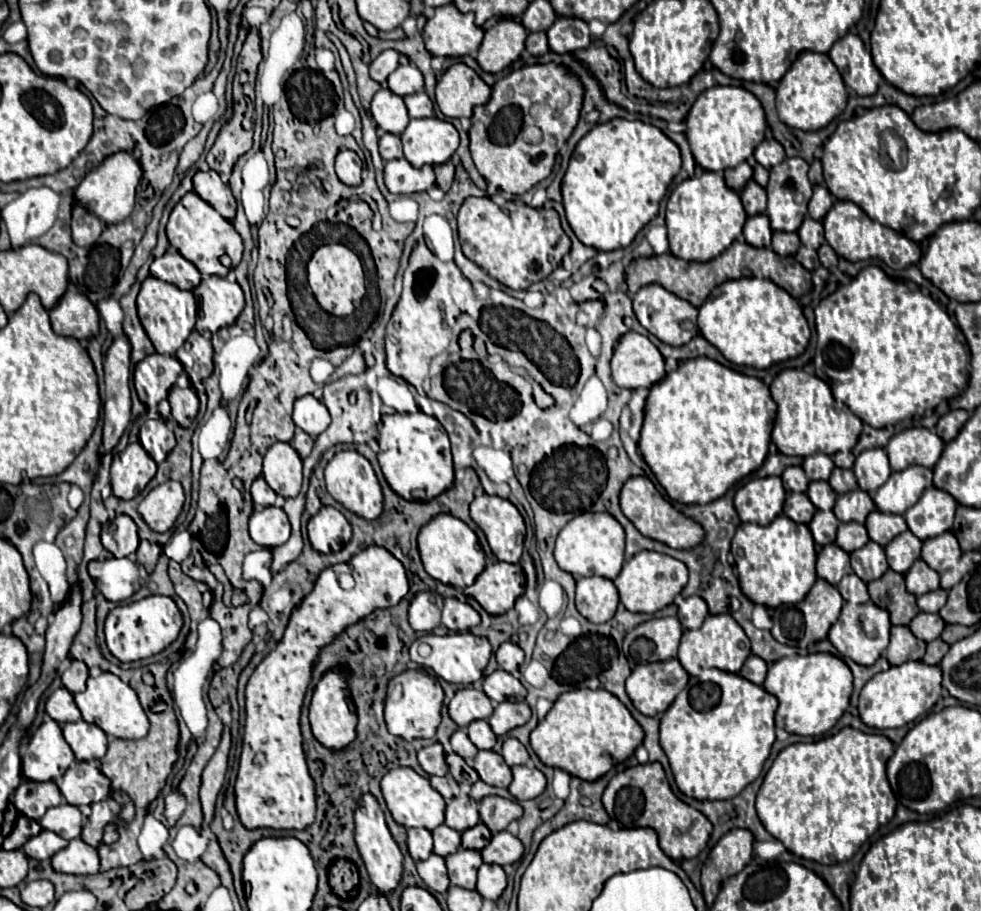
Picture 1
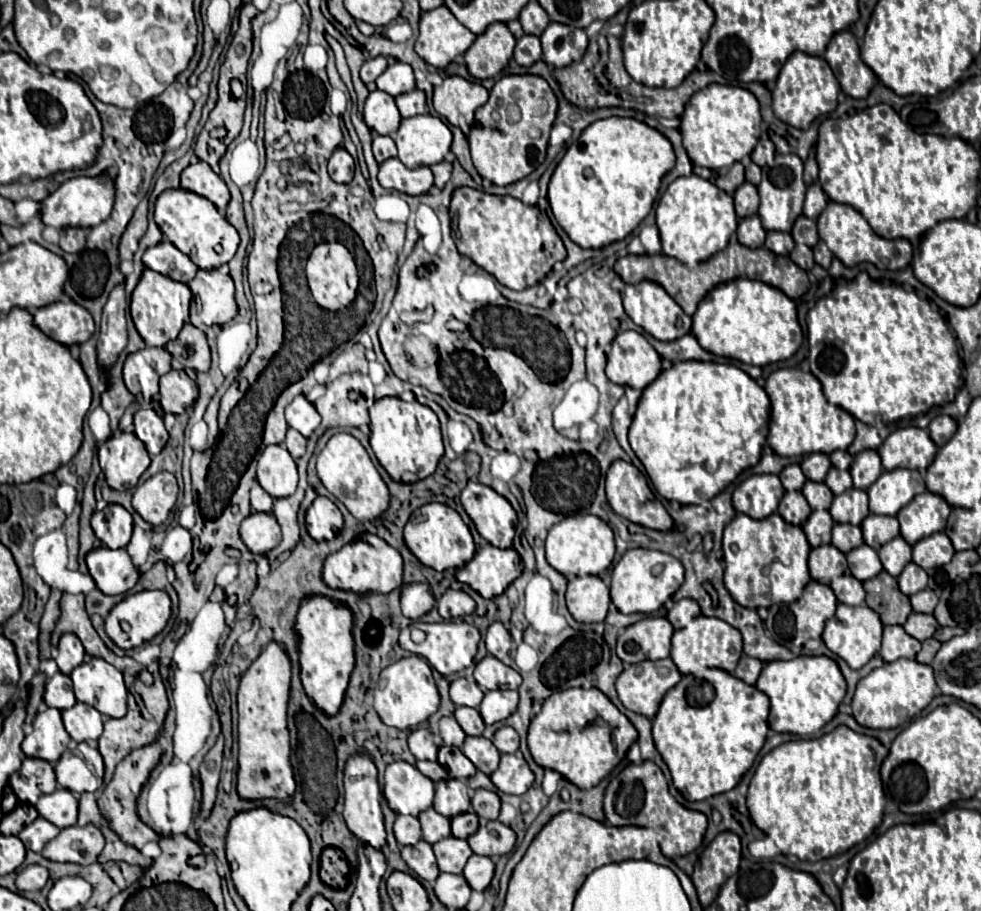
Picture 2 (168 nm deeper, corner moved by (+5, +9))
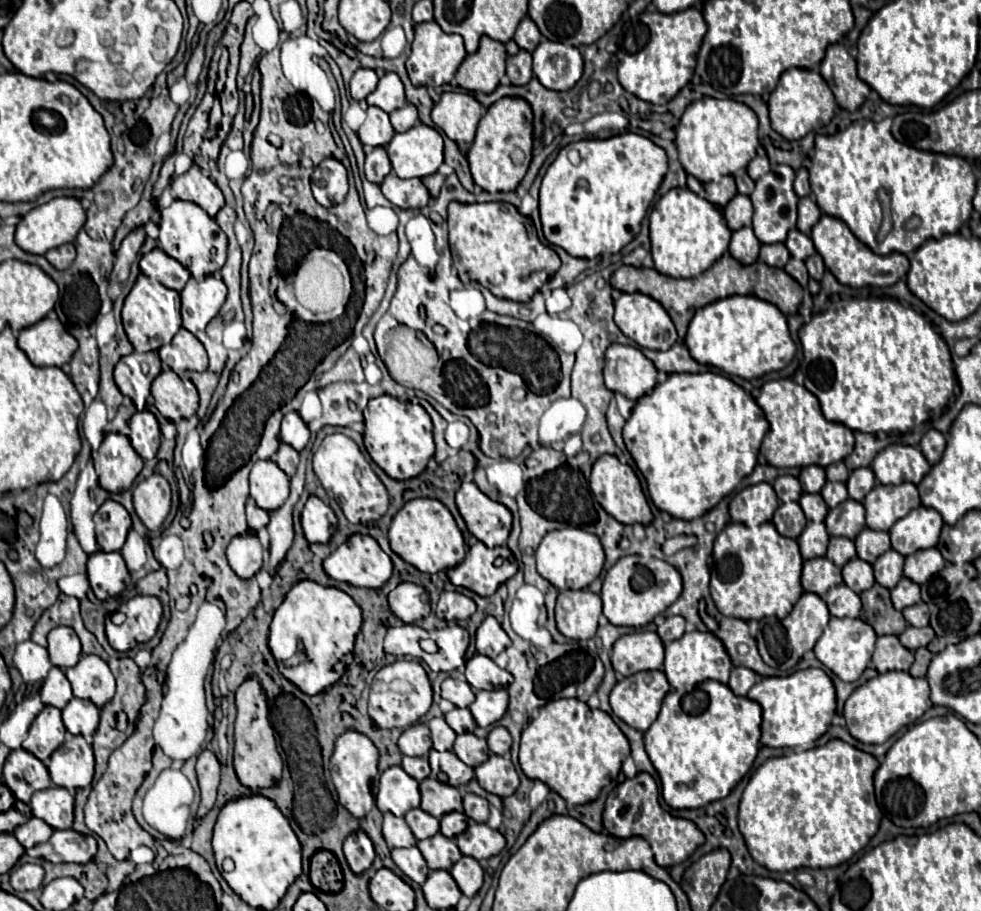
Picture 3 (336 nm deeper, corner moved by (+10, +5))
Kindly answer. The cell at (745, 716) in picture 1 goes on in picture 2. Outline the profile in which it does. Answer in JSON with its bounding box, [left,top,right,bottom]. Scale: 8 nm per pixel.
[653,669,769,801]

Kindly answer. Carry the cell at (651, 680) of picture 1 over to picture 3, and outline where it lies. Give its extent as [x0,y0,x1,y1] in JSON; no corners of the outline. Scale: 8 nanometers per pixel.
[610,671,670,731]

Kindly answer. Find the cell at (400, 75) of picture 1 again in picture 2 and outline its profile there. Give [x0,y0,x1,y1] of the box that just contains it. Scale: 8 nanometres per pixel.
[375,61,415,97]

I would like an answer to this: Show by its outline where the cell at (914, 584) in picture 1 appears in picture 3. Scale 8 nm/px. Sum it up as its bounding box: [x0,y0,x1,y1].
[892,577,920,609]

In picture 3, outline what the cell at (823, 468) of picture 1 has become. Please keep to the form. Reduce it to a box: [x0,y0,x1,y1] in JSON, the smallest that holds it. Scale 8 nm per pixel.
[798,465,826,493]

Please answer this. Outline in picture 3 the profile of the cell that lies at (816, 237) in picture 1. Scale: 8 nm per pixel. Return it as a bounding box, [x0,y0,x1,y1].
[786,229,816,259]

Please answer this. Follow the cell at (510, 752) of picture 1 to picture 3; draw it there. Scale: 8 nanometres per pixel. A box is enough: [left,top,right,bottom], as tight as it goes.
[486,727,512,755]

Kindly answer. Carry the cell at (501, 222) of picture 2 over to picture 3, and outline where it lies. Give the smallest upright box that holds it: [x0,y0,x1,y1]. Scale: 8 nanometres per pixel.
[448,201,560,301]

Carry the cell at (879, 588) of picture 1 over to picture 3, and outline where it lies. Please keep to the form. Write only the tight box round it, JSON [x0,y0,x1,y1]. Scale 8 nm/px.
[860,583,906,635]

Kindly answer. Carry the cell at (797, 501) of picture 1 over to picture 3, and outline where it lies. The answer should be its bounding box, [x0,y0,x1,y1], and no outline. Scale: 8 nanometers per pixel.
[772,501,806,539]

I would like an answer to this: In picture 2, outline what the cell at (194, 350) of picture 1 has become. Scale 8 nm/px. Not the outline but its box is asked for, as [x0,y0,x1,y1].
[166,323,211,381]

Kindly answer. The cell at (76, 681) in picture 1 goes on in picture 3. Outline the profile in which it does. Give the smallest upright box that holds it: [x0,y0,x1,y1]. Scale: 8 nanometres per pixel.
[48,627,82,669]

